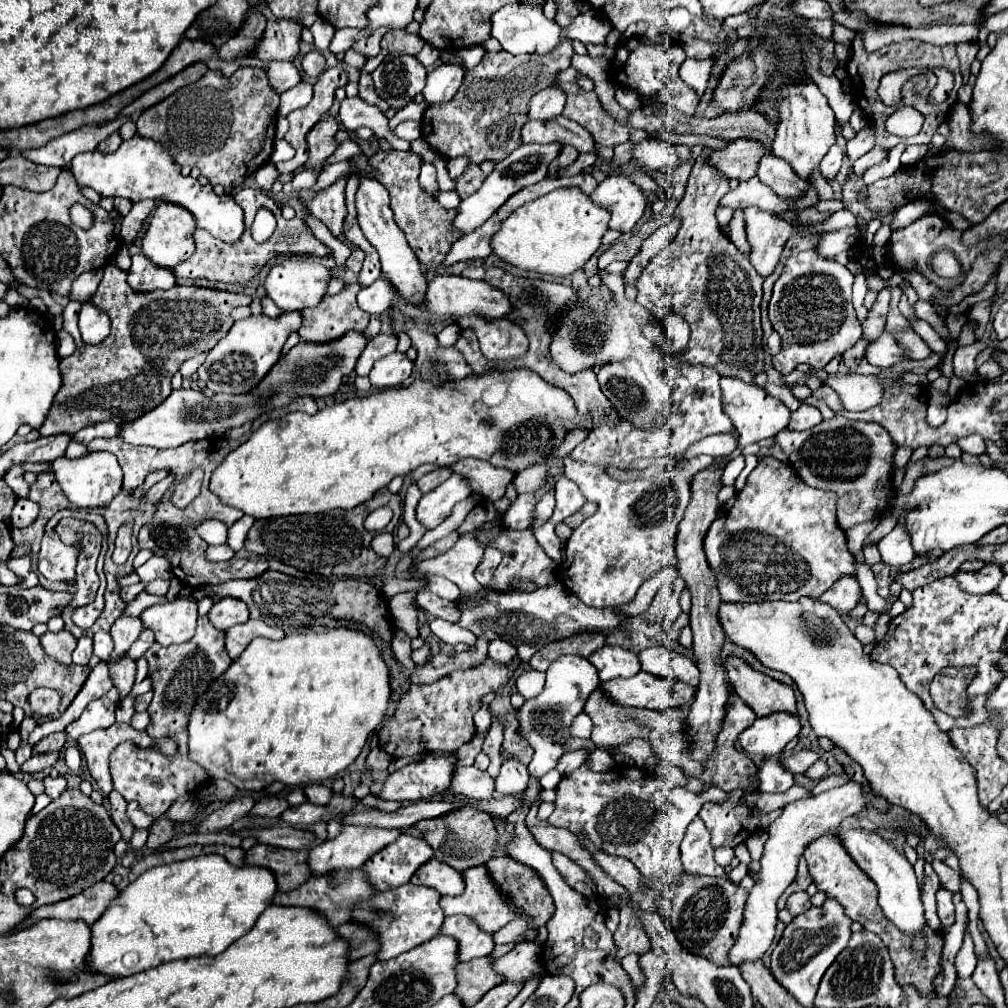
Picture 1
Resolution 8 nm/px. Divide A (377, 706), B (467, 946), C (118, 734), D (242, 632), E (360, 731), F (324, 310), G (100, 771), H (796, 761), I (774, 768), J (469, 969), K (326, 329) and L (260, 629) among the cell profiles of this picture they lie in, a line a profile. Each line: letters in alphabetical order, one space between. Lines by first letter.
A E
B
C G
D L
F K
H
I
J

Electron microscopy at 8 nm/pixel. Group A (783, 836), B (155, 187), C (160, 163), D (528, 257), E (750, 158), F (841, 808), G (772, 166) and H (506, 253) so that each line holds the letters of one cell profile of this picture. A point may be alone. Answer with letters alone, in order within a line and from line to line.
A F
B C
D H
E
G

